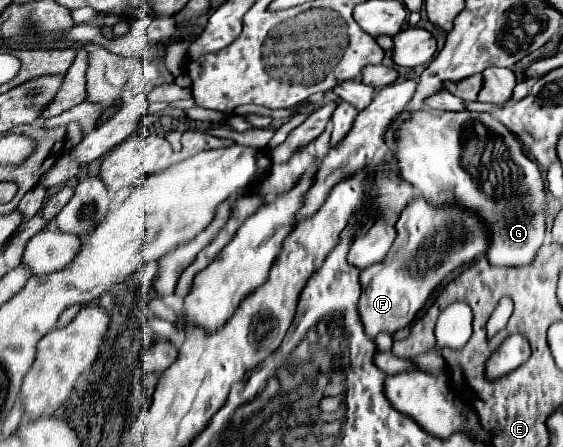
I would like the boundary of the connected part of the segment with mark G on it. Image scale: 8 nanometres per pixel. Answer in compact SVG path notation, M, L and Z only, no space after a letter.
M426 109L410 115L406 123L402 119L406 113L398 115L386 131L386 145L394 143L400 177L434 205L458 203L478 211L488 227L492 225L494 237L486 253L490 263L502 267L532 263L536 249L544 243L546 191L538 165L524 155L520 141L490 113Z

